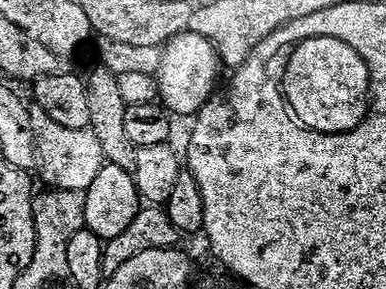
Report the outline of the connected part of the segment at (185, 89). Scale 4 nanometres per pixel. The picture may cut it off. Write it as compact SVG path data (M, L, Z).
M183 30L181 34L164 43L162 47L158 67L161 98L159 101L164 109L173 115L196 115L205 100L217 89L216 77L219 76L220 70L222 71L222 61L215 42L193 30Z

